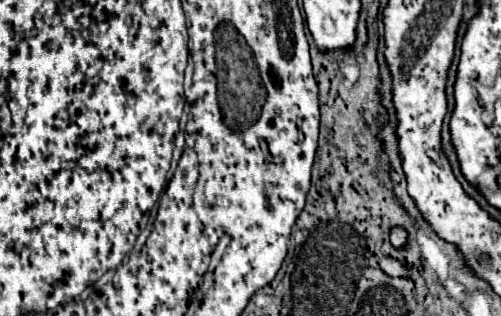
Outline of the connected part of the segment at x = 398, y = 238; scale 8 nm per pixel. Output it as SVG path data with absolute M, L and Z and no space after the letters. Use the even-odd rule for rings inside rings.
M393 226L389 238L391 238L391 244L393 244L397 250L401 250L401 248L405 248L405 244L407 244L407 240L409 240L409 232L407 232L403 226Z

